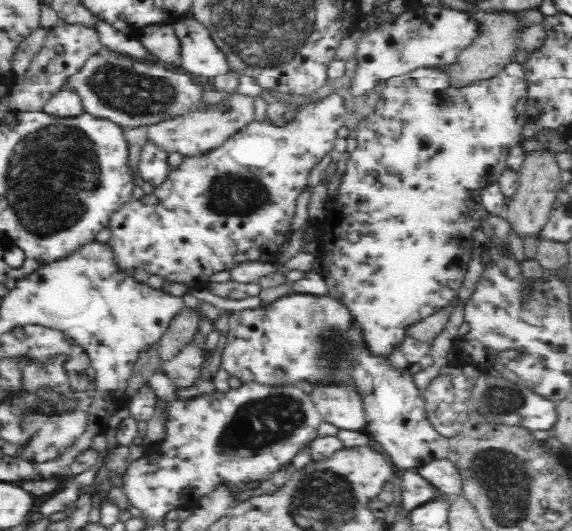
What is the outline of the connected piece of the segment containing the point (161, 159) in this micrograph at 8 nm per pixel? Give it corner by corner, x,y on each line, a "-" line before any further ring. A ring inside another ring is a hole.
149,141
142,146
138,161
141,181
147,181
153,186
159,185
171,169
166,151

